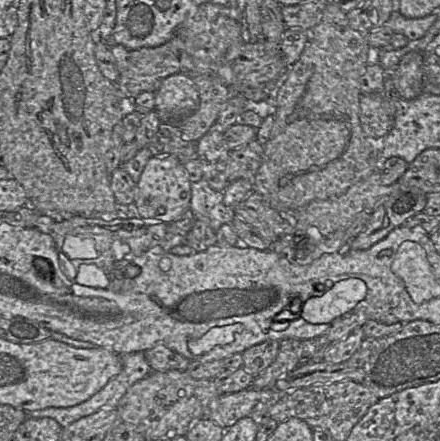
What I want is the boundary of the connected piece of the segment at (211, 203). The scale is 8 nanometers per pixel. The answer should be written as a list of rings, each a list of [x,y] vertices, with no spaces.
[[[204,178],[191,183],[190,209],[196,220],[203,221],[215,231],[223,224],[231,224],[235,217],[233,209],[227,207],[223,199],[223,191],[212,189]]]

